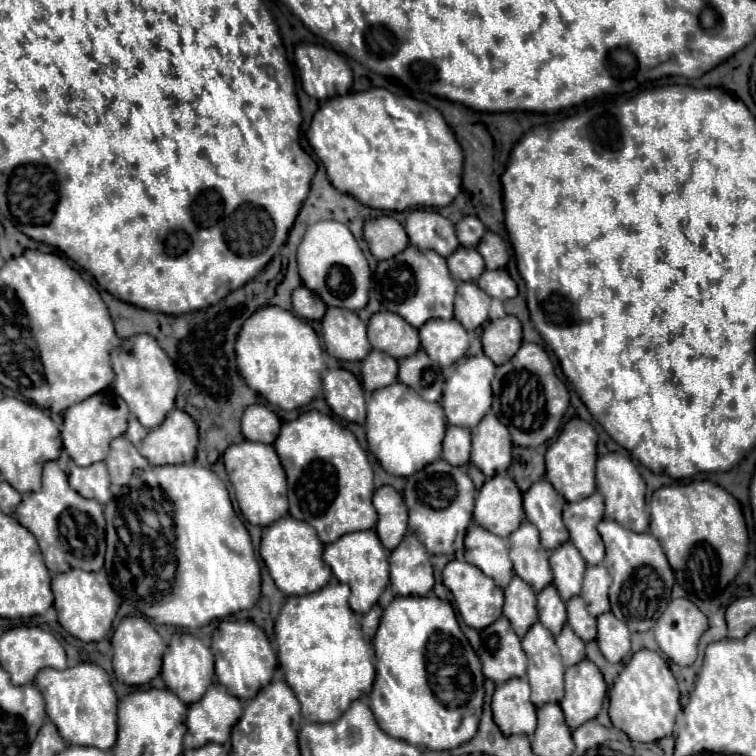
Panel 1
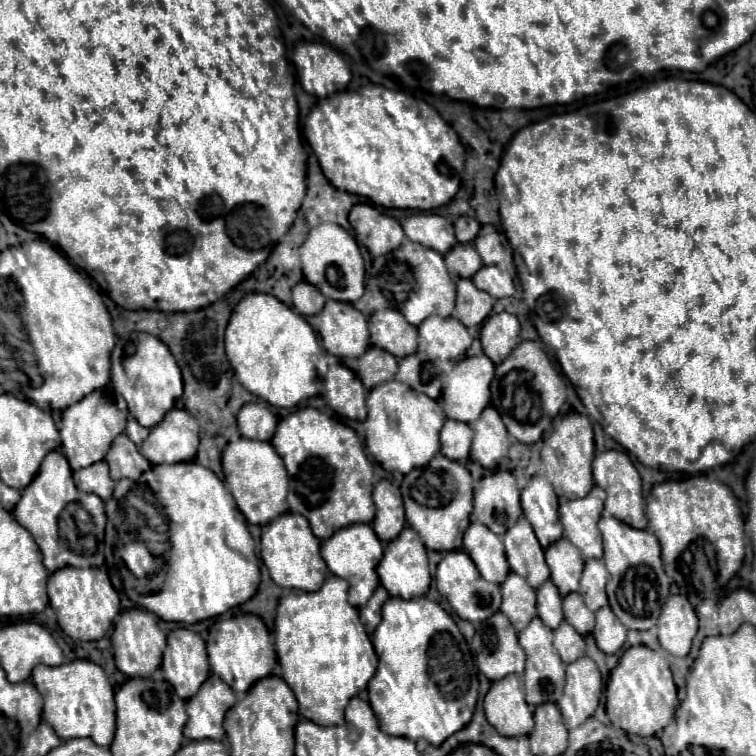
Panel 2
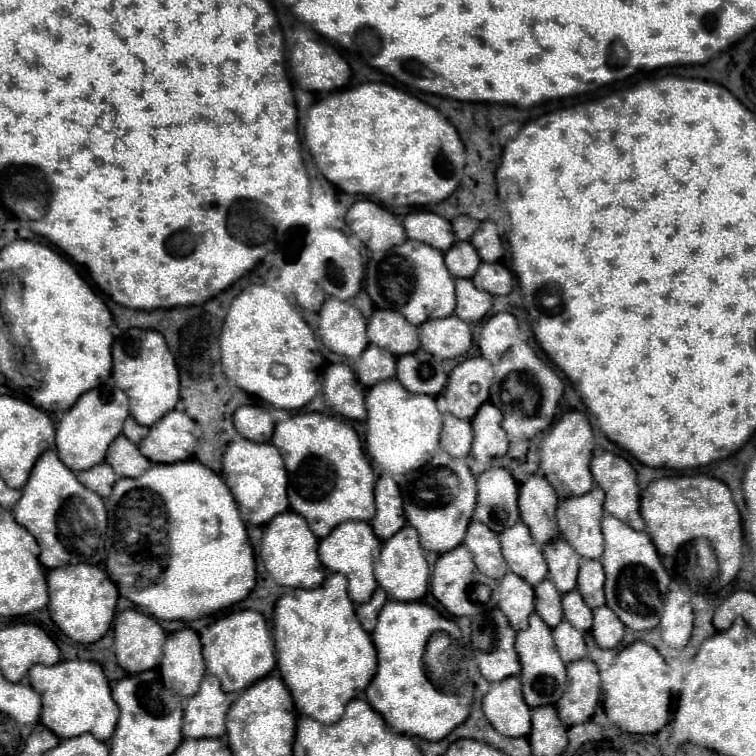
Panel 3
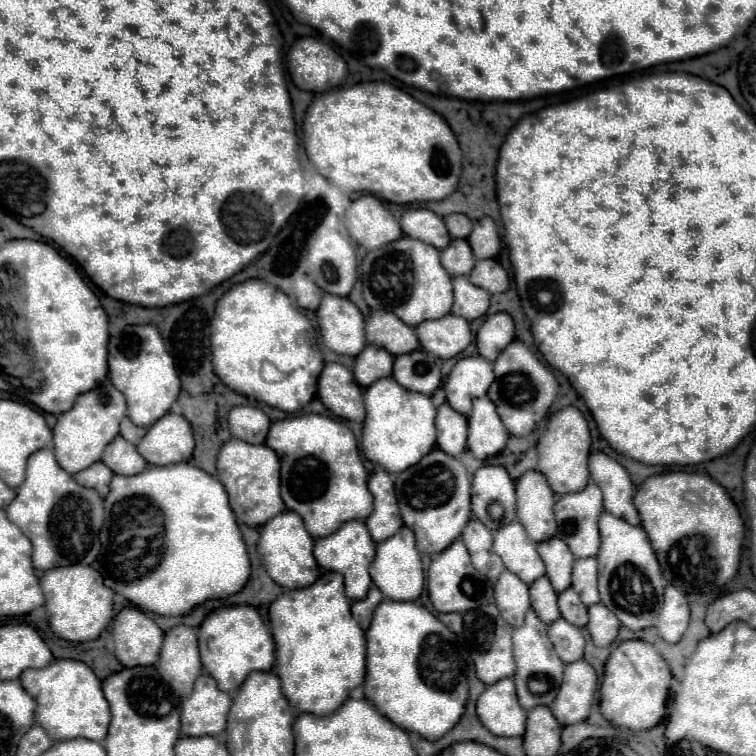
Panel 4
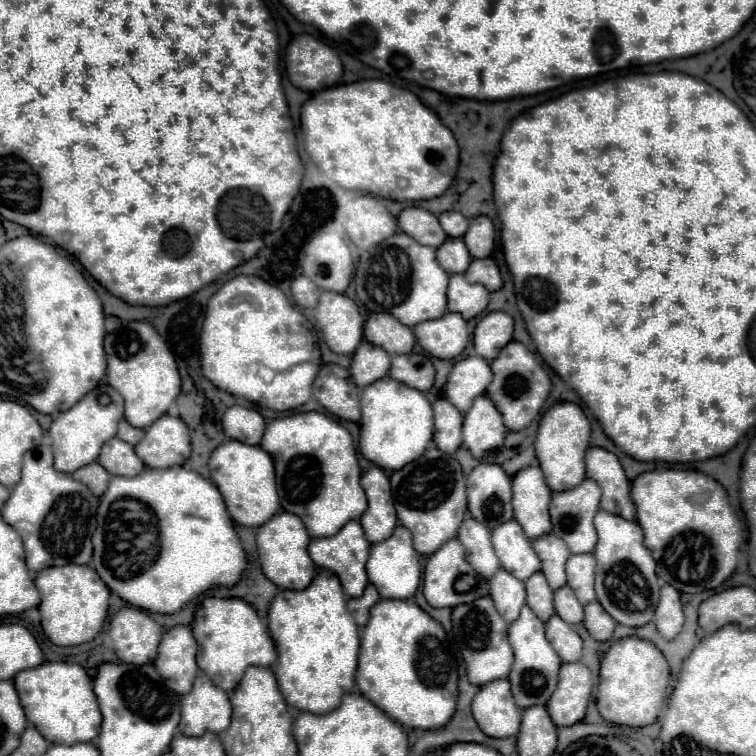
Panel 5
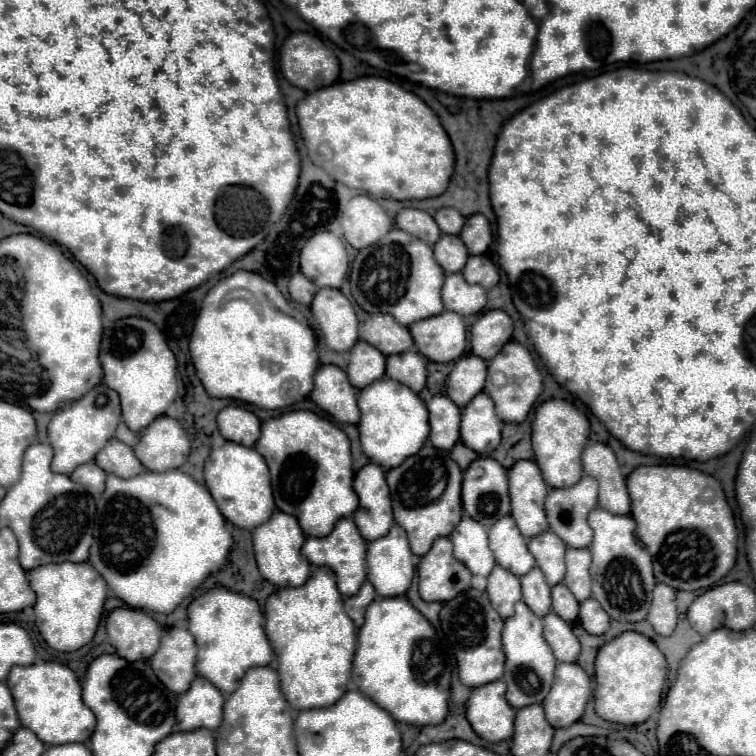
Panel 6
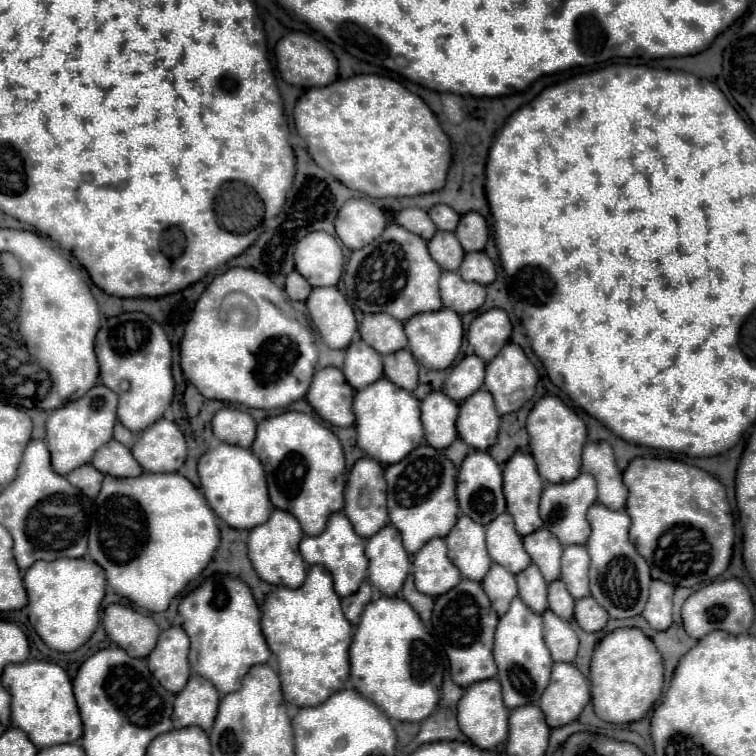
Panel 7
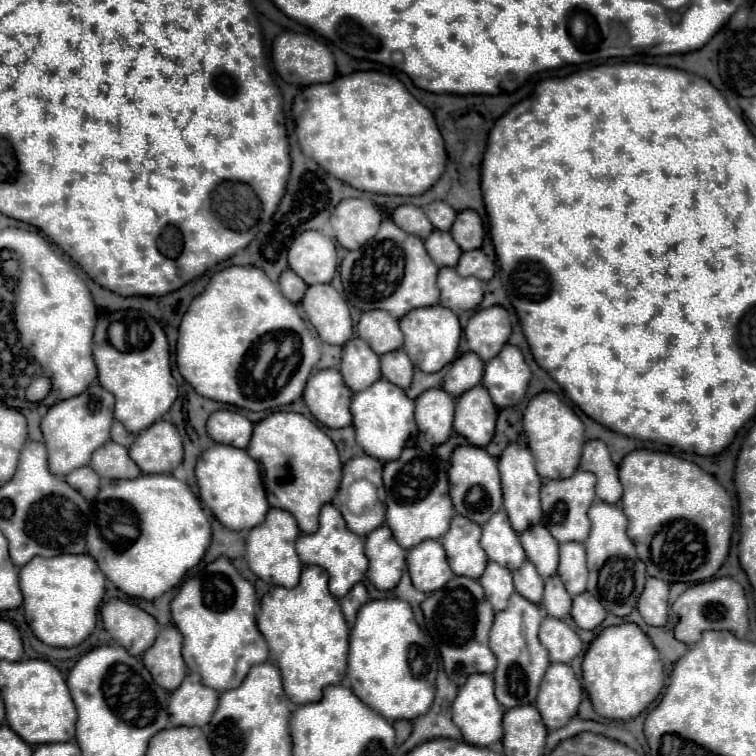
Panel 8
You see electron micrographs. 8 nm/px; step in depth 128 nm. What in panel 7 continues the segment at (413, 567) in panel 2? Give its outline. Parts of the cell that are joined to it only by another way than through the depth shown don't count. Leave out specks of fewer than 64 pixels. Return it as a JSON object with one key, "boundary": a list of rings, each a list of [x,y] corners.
{"boundary":[[[388,524],[366,544],[368,580],[386,596],[398,596],[410,570],[410,556],[402,546],[400,532]]]}

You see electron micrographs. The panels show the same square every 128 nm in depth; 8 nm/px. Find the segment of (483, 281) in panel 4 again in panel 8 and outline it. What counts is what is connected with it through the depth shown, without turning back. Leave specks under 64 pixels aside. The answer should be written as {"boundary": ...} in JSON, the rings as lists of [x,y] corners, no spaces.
{"boundary":[[[482,250],[462,252],[456,272],[460,276],[476,276],[476,278],[488,282],[494,276],[494,262]]]}

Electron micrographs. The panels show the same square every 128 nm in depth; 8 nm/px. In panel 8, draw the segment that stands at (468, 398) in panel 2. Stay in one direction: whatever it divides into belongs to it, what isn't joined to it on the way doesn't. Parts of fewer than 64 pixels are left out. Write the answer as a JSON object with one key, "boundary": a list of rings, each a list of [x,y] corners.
{"boundary":[[[472,352],[462,354],[458,360],[452,362],[450,370],[446,372],[444,390],[448,394],[452,394],[454,398],[458,398],[472,386],[480,384],[482,374],[484,374],[484,362],[480,360],[480,356],[472,354]]]}

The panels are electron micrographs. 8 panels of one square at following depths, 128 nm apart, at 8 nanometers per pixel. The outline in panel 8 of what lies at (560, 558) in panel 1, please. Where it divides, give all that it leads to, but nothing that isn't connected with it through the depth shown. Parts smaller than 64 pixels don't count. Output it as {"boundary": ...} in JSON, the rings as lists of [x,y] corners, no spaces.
{"boundary":[[[532,526],[532,530],[520,534],[520,542],[524,546],[524,552],[528,554],[528,560],[536,566],[542,578],[550,578],[552,574],[556,574],[558,542],[552,538],[552,534],[548,534],[546,526]]]}

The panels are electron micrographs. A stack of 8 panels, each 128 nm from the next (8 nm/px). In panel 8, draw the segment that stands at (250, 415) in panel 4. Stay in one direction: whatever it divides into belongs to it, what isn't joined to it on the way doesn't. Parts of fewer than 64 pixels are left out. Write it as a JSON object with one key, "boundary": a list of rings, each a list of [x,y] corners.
{"boundary":[[[216,410],[208,418],[208,434],[220,444],[230,444],[236,448],[246,448],[252,438],[254,424],[234,410]]]}

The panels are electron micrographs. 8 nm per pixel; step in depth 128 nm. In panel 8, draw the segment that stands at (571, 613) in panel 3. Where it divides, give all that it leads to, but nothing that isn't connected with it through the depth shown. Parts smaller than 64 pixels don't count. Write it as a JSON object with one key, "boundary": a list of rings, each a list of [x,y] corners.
{"boundary":[[[552,576],[546,580],[546,588],[544,588],[544,600],[542,606],[546,610],[548,616],[552,618],[566,618],[570,614],[572,608],[572,598],[566,592],[560,576]]]}

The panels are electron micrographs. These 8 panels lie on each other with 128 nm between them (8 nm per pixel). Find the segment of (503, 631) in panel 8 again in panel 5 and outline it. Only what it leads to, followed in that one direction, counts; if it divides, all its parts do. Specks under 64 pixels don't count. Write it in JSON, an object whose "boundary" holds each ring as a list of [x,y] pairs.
{"boundary":[[[524,606],[520,618],[508,628],[508,640],[514,650],[514,666],[510,670],[508,680],[512,682],[512,694],[516,698],[516,704],[520,708],[546,704],[556,690],[556,678],[562,662],[544,636],[544,622],[540,622],[540,618],[528,606]]]}

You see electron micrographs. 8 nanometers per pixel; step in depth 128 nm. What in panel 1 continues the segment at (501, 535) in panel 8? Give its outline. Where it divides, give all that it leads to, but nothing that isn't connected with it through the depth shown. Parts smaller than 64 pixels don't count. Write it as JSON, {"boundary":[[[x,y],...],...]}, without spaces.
{"boundary":[[[524,522],[518,530],[508,536],[510,558],[514,562],[516,576],[524,578],[528,586],[538,594],[552,584],[552,570],[548,566],[548,550],[542,548],[536,526]]]}

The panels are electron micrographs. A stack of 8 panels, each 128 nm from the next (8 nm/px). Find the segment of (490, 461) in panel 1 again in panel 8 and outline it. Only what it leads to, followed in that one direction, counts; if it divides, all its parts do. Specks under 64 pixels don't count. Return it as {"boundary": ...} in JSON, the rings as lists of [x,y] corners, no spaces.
{"boundary":[[[474,386],[456,402],[454,430],[472,446],[484,448],[494,436],[496,416],[498,408],[488,398],[488,390],[484,390],[484,386]]]}

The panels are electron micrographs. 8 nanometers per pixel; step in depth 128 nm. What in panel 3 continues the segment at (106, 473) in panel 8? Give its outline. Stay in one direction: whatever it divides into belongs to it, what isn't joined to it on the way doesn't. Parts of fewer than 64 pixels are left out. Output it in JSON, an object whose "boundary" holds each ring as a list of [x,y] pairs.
{"boundary":[[[124,434],[112,440],[112,446],[106,454],[106,462],[114,468],[118,476],[140,476],[150,466],[150,460],[144,458],[138,446],[130,442]]]}

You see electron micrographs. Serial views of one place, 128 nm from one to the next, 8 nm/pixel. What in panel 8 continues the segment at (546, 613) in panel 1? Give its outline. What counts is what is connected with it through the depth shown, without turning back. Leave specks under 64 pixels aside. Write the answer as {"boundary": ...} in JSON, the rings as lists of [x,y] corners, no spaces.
{"boundary":[[[524,562],[520,570],[514,572],[514,586],[520,596],[526,600],[540,604],[542,602],[542,592],[544,592],[544,578],[540,578],[536,566],[532,562]]]}

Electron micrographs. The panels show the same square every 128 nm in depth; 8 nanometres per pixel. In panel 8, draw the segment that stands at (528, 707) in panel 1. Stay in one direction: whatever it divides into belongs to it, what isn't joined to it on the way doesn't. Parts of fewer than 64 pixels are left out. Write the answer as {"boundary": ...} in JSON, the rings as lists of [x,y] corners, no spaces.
{"boundary":[[[472,674],[468,682],[458,690],[458,696],[452,704],[454,724],[460,728],[464,740],[474,746],[490,746],[502,740],[502,716],[504,708],[494,696],[494,678],[490,674]]]}

